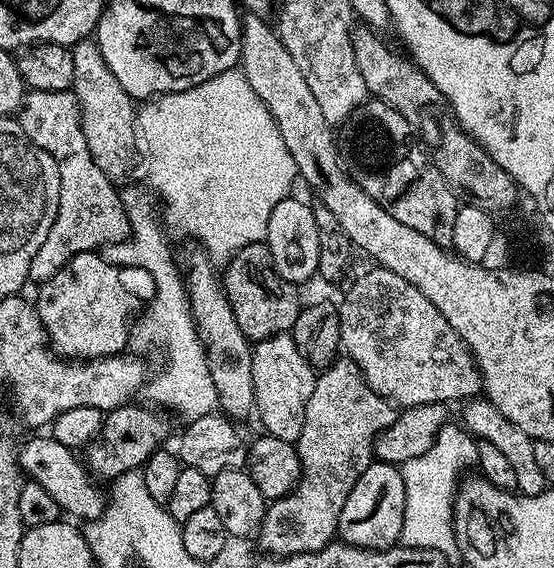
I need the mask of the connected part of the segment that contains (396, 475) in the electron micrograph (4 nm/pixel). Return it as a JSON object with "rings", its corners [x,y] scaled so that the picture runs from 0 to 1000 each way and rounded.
{"rings":[[[671,812],[666,826],[644,840],[644,854],[623,875],[623,896],[616,896],[612,912],[610,947],[617,954],[650,963],[652,967],[695,967],[715,961],[724,951],[724,931],[731,917],[731,847],[726,827],[711,815],[688,815]]]}

